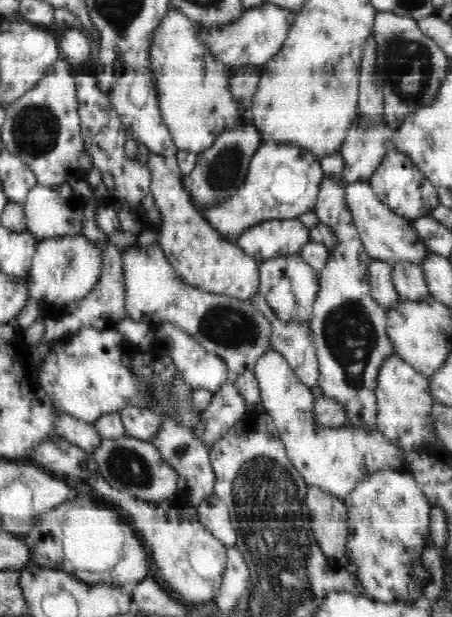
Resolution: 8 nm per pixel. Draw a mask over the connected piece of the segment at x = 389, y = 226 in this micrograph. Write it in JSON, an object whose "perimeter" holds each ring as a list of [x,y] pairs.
{"perimeter":[[[339,152],[330,155],[325,155],[319,158],[321,169],[323,169],[324,177],[329,175],[337,175],[343,190],[345,190],[345,204],[349,207],[349,212],[353,217],[354,225],[357,228],[360,239],[362,240],[365,251],[371,255],[371,258],[380,261],[385,261],[390,264],[397,261],[405,261],[409,264],[423,264],[427,260],[430,250],[427,249],[425,241],[419,237],[417,230],[413,227],[412,222],[401,218],[385,203],[377,199],[373,187],[369,181],[342,182],[342,170],[344,169],[344,160]]]}

